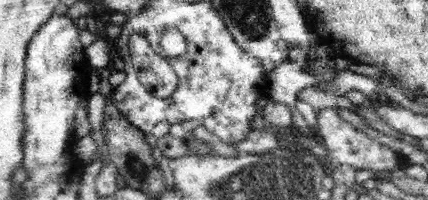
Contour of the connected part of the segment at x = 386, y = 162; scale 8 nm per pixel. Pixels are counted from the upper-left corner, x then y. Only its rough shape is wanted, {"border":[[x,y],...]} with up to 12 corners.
{"border":[[316,111],[329,153],[339,165],[379,173],[403,167],[396,151],[342,119]]}

